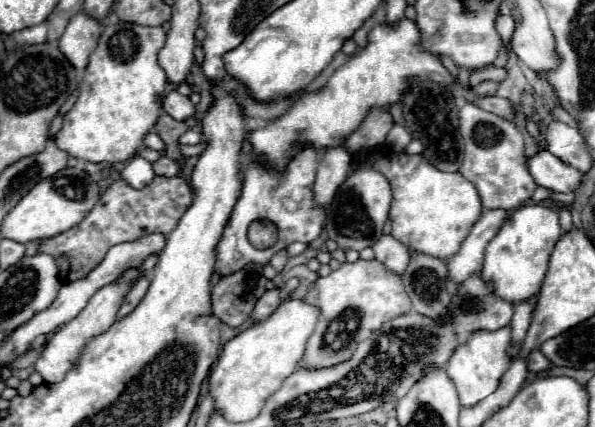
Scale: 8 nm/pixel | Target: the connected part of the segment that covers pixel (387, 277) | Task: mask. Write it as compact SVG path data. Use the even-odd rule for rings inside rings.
M358 259L356 263L344 263L338 271L326 277L318 277L306 291L306 303L320 309L318 325L308 339L306 353L300 367L334 367L354 355L360 341L370 339L390 319L412 311L410 297L404 291L400 277L386 271L382 263Z

